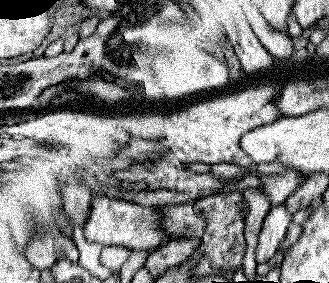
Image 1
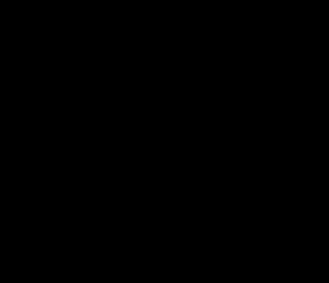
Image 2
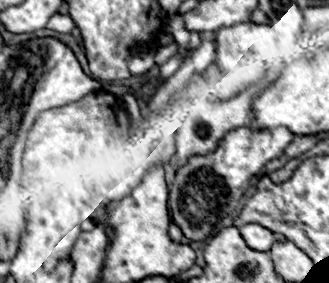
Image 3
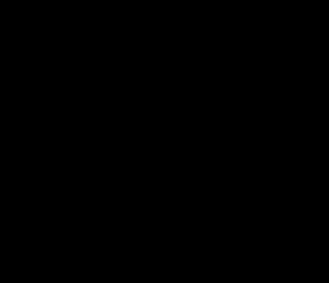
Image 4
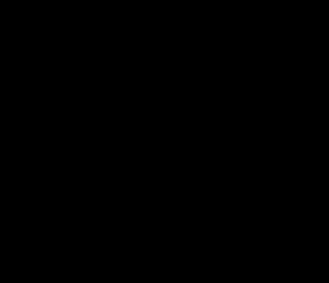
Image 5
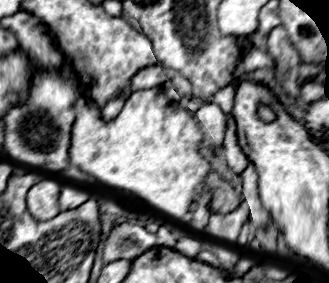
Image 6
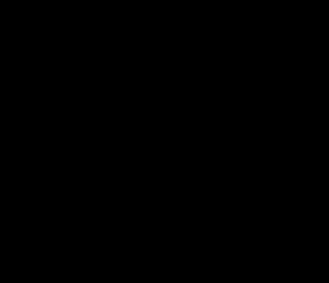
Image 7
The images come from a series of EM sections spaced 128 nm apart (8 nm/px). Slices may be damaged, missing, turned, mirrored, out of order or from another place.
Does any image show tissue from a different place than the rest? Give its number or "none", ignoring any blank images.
none

